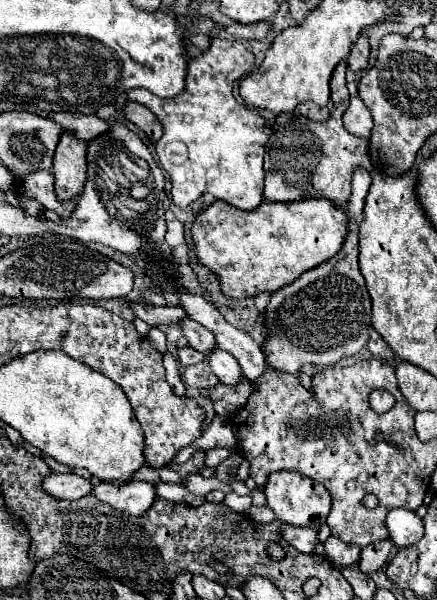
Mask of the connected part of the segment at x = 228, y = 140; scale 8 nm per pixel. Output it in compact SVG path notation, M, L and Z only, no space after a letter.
M212 39L206 55L188 63L184 91L174 99L160 99L144 89L126 93L128 101L146 105L164 125L164 135L156 143L156 155L170 175L172 199L186 207L202 193L210 193L236 209L254 211L264 201L264 119L234 97L234 83L252 71L254 55L240 41Z

